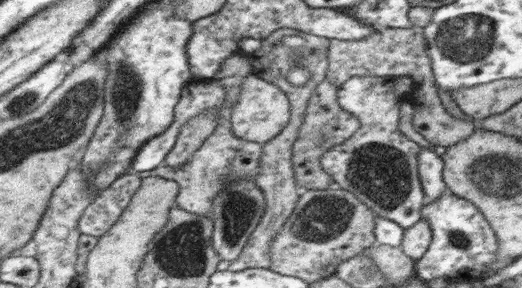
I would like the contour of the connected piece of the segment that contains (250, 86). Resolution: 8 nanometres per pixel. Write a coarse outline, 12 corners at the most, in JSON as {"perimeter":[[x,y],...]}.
{"perimeter":[[247,76],[235,138],[267,144],[291,124],[291,94]]}

